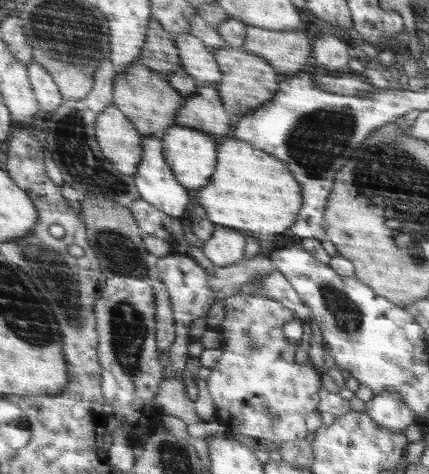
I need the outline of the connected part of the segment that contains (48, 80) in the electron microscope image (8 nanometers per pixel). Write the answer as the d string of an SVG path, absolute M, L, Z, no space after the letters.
M30 62L26 66L28 78L36 100L38 101L38 107L43 112L54 112L58 109L63 102L63 95L60 94L59 85L54 81L51 74L38 62Z

